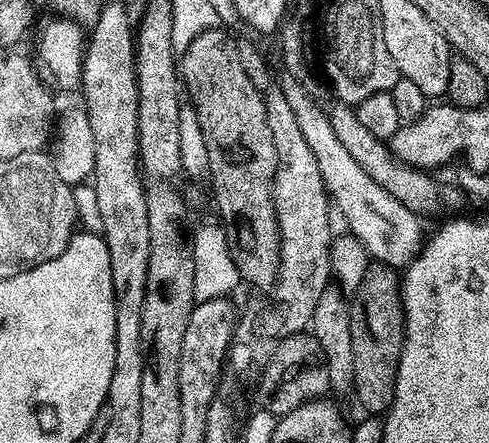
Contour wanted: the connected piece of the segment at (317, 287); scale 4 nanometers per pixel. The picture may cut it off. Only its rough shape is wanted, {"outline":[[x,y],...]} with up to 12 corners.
{"outline":[[282,92],[265,101],[277,168],[275,303],[229,370],[306,331],[333,278],[332,211]]}

